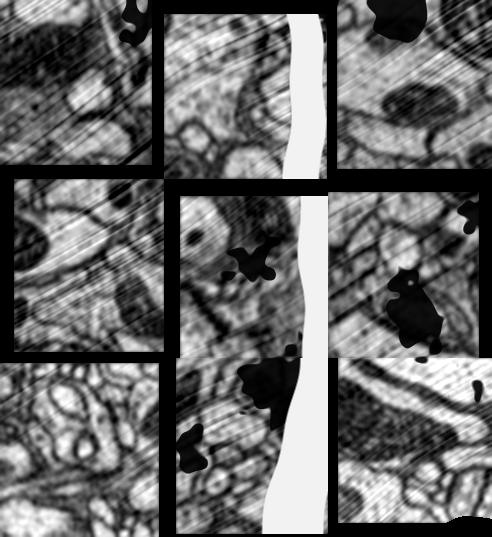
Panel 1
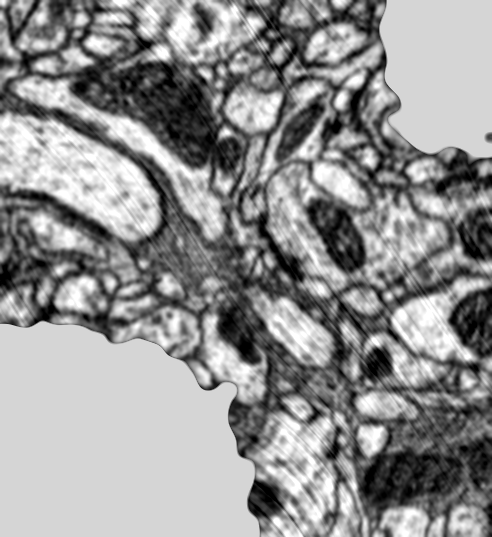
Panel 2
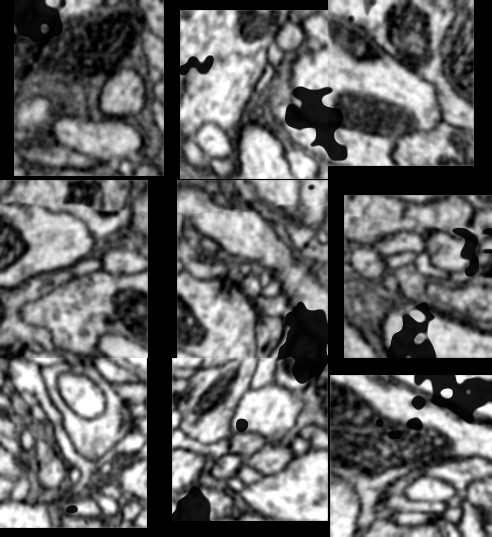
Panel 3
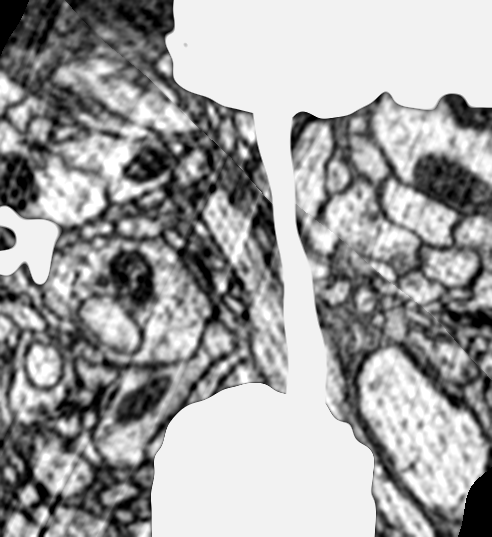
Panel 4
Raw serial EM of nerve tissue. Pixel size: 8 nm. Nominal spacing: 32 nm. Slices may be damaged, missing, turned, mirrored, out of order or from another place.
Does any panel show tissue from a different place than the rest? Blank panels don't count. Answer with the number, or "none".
none

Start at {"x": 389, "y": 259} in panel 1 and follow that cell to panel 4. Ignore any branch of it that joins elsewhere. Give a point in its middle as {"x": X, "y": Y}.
{"x": 422, "y": 292}

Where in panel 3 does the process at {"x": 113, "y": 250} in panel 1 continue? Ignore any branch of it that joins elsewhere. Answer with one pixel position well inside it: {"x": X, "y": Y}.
{"x": 117, "y": 262}

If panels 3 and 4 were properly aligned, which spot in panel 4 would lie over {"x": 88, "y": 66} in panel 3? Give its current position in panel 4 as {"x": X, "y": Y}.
{"x": 158, "y": 25}

